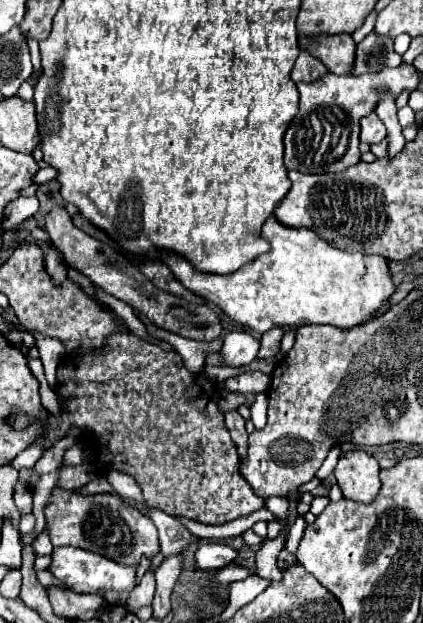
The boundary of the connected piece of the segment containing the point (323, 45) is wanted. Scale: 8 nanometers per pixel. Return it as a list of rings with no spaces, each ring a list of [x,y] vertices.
[[[299,33],[299,49],[309,51],[323,65],[327,65],[329,73],[347,75],[351,73],[351,65],[355,61],[355,41],[351,35],[301,35]]]

